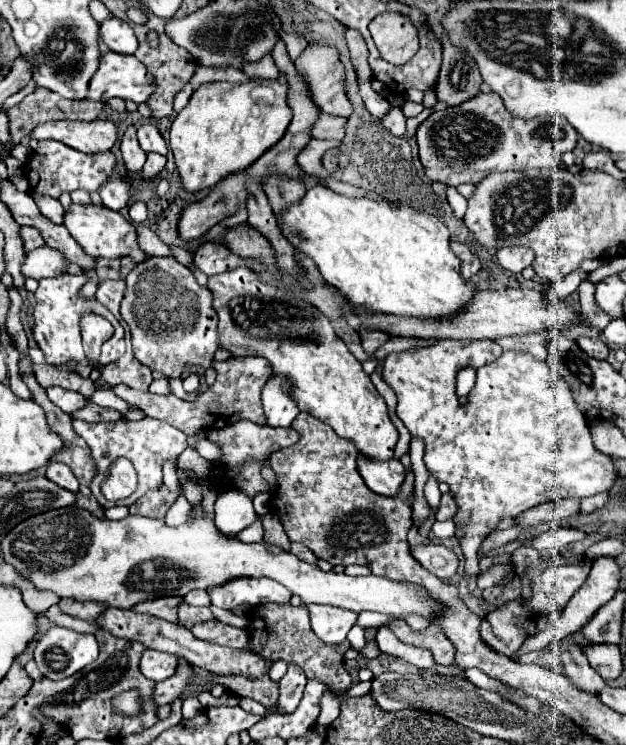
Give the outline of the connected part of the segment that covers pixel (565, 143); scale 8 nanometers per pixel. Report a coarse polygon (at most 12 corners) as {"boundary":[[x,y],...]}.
{"boundary":[[498,93],[434,111],[418,129],[430,181],[560,167],[578,133],[522,119]]}

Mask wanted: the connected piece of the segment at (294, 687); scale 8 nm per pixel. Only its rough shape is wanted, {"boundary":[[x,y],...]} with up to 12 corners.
{"boundary":[[288,665],[280,679],[274,711],[294,713],[302,699],[306,675]]}

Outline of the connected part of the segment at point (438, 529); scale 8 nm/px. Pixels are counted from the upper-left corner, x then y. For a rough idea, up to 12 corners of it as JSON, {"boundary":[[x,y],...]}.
{"boundary":[[436,521],[432,531],[438,539],[454,537],[454,523]]}

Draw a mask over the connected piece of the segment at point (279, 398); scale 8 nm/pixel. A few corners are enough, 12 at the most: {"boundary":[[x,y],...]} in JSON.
{"boundary":[[276,375],[262,389],[272,427],[288,427],[300,413],[290,379]]}

